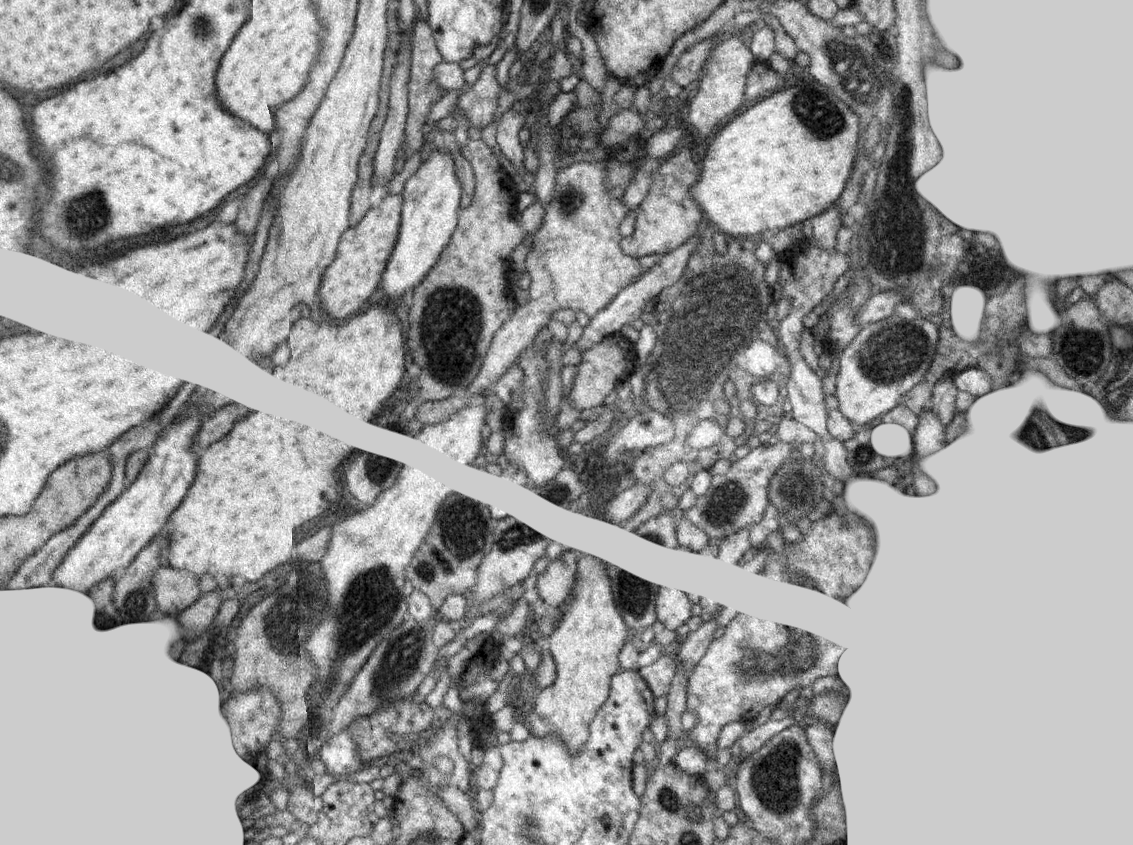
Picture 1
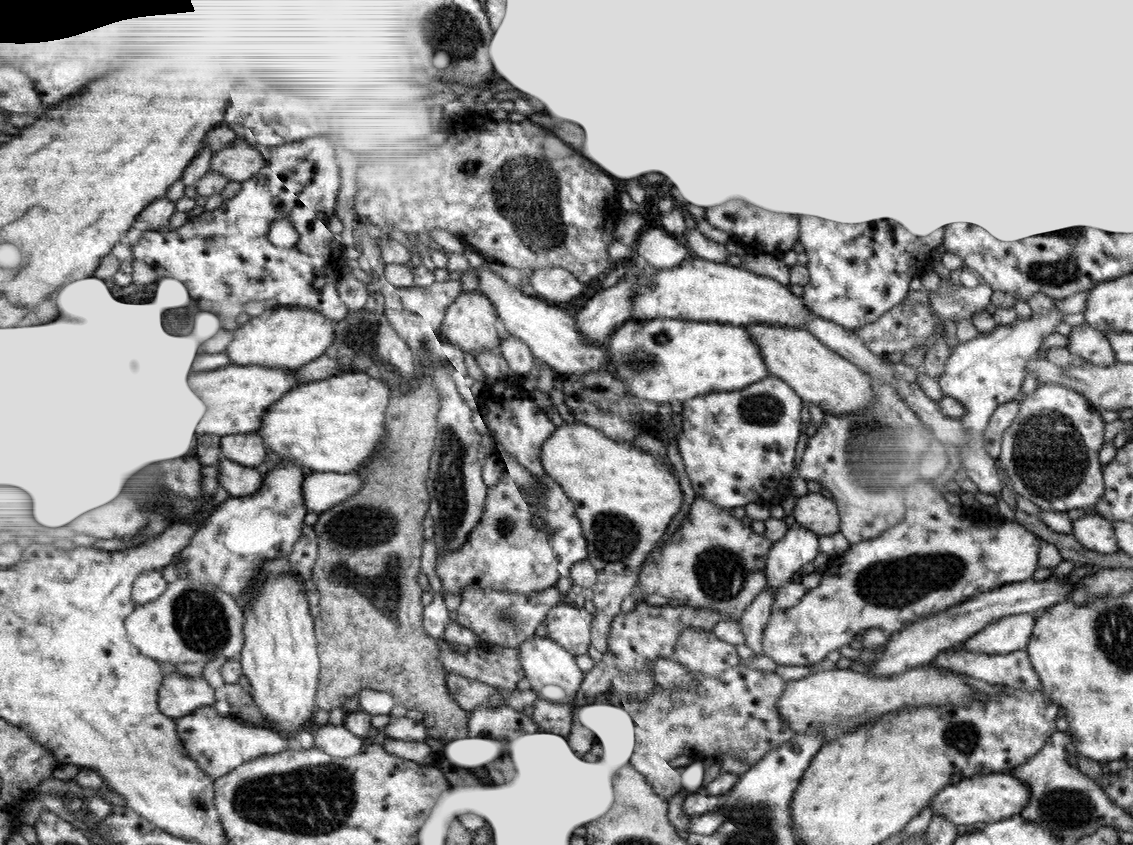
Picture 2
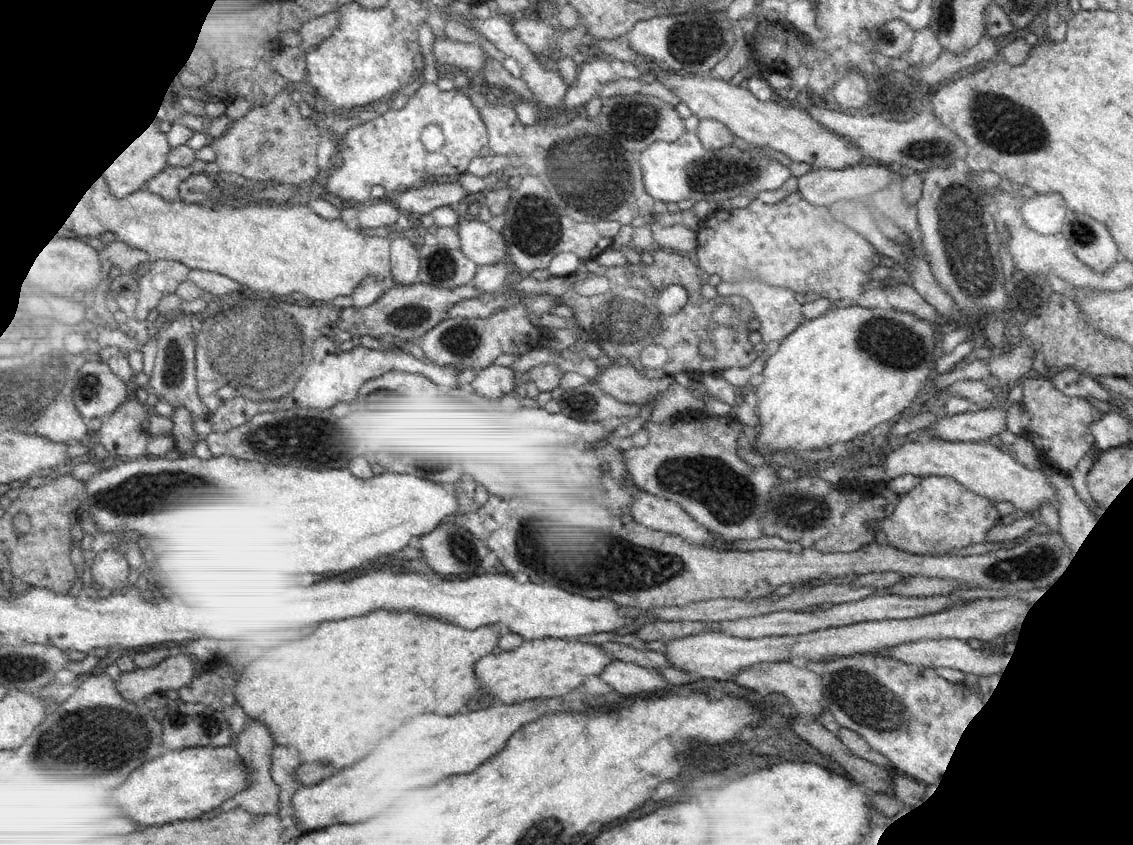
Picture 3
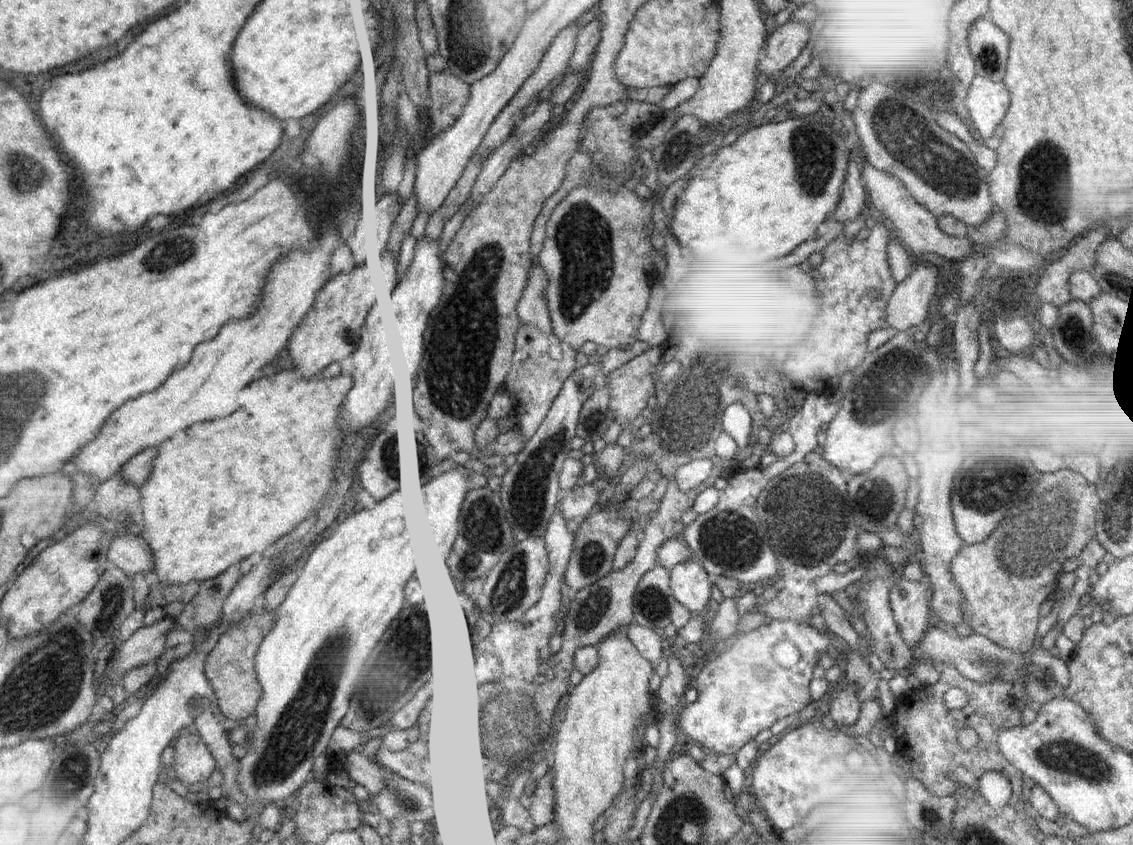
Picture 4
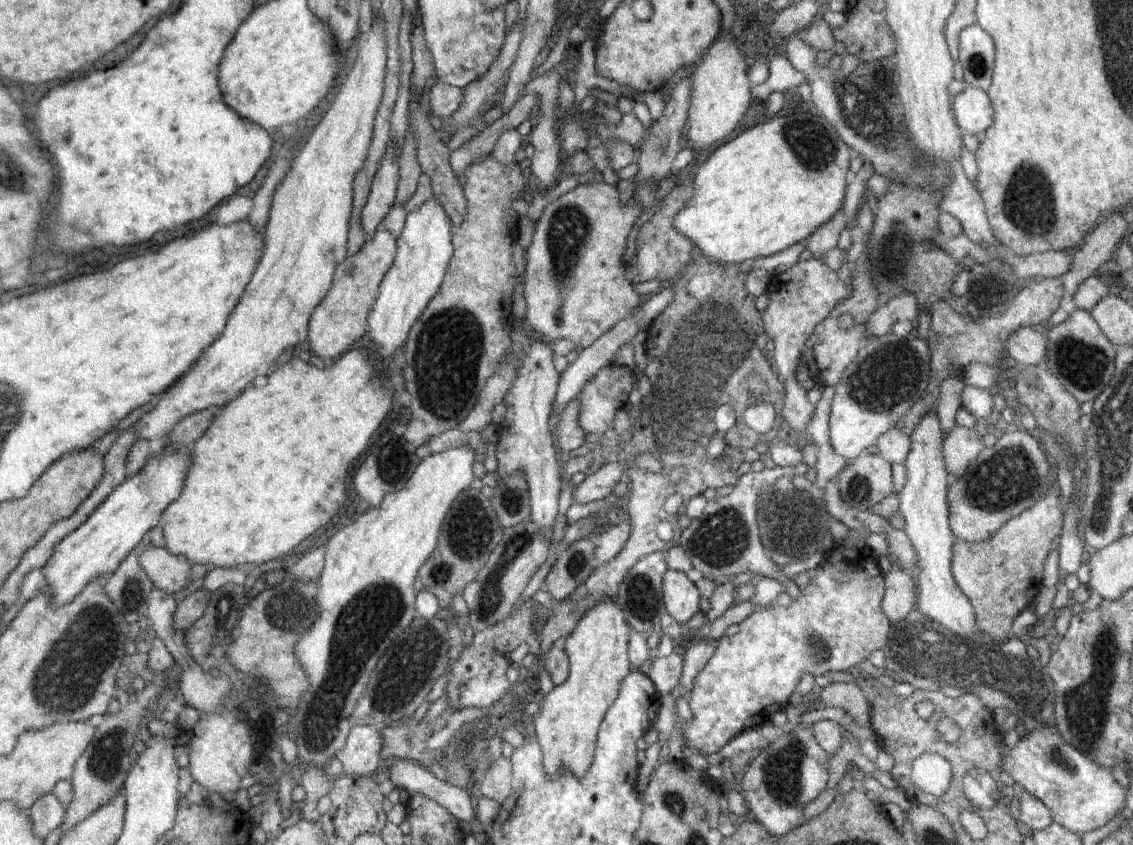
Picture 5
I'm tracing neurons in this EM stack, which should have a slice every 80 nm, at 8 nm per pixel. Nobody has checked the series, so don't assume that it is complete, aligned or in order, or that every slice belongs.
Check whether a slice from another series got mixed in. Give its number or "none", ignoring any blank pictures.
2

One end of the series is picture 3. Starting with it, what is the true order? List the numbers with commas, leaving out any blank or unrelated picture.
3, 4, 5, 1

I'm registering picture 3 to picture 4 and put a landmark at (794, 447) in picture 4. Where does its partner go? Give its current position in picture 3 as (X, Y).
(646, 220)

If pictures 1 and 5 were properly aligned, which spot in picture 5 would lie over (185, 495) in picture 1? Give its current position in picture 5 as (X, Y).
(185, 479)

